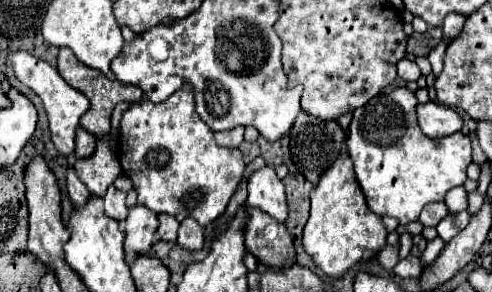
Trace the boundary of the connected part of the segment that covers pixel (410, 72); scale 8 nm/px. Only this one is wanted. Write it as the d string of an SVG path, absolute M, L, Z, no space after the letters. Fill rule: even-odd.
M404 57L400 63L398 63L398 75L404 79L404 81L418 81L418 77L422 75L416 61Z

